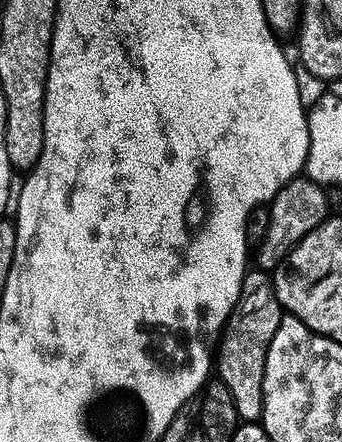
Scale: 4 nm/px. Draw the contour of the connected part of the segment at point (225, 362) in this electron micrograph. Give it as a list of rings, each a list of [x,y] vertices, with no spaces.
[[[250,270],[245,277],[245,289],[241,305],[230,319],[219,347],[219,379],[231,393],[236,416],[242,422],[257,423],[264,418],[263,381],[267,369],[267,353],[271,341],[277,336],[277,330],[281,328],[283,308],[277,302],[274,280],[263,271]]]

